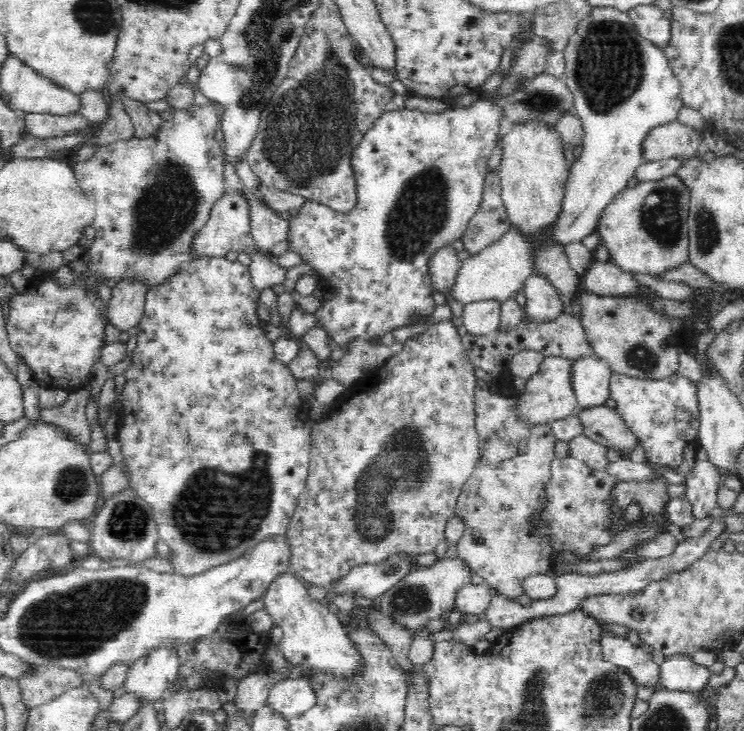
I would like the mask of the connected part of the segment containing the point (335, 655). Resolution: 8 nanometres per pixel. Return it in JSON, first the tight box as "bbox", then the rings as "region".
{"bbox":[262,571,360,676],"region":[[[288,571],[278,573],[268,583],[262,599],[264,609],[271,616],[273,624],[282,628],[284,632],[284,637],[278,644],[282,649],[284,664],[292,664],[292,666],[303,664],[314,668],[316,672],[332,672],[338,676],[350,676],[359,667],[360,656],[352,649],[346,628],[338,622],[334,612],[308,595],[308,585],[298,574]]]}

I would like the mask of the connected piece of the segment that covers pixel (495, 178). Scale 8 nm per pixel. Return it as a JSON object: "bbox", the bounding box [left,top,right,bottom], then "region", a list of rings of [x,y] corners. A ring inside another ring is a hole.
{"bbox":[461,170,511,256],"region":[[[498,170],[487,172],[484,190],[482,190],[482,202],[461,237],[462,246],[469,256],[476,256],[484,248],[497,243],[511,230],[510,224],[506,221],[500,184],[501,178]]]}

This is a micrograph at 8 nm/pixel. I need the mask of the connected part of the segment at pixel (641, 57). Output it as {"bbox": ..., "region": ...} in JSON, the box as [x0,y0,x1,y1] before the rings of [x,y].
{"bbox":[553,8,684,245],"region":[[[607,8],[592,10],[584,20],[581,20],[577,24],[576,32],[570,36],[566,48],[562,51],[562,58],[564,58],[564,66],[566,66],[566,68],[564,68],[564,81],[574,95],[575,113],[581,120],[584,133],[582,154],[580,154],[578,160],[576,159],[576,162],[574,162],[569,169],[569,174],[566,178],[565,198],[560,212],[561,214],[553,228],[555,240],[567,245],[574,242],[580,243],[586,236],[596,231],[596,226],[598,226],[598,220],[602,215],[602,211],[617,195],[620,195],[628,187],[628,182],[632,176],[634,176],[634,172],[636,172],[638,166],[645,162],[643,152],[644,142],[646,137],[649,136],[650,130],[676,120],[684,104],[678,79],[672,74],[665,53],[657,46],[654,46],[648,39],[640,36],[635,29],[634,23],[631,22],[630,16],[623,14],[623,12],[607,10]]]}

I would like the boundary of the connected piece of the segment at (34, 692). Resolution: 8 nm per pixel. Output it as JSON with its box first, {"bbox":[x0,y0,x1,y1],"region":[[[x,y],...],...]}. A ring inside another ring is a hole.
{"bbox":[18,666,84,709],"region":[[[54,666],[33,668],[37,670],[30,677],[18,679],[22,687],[24,703],[29,709],[58,698],[60,694],[64,694],[64,691],[83,685],[84,676],[74,671]]]}

